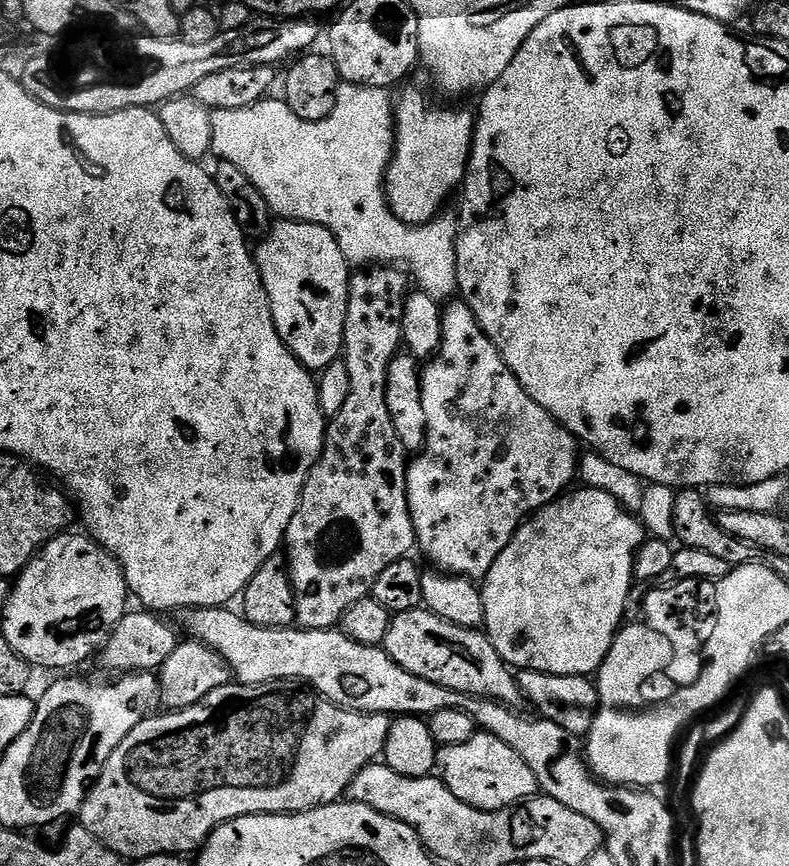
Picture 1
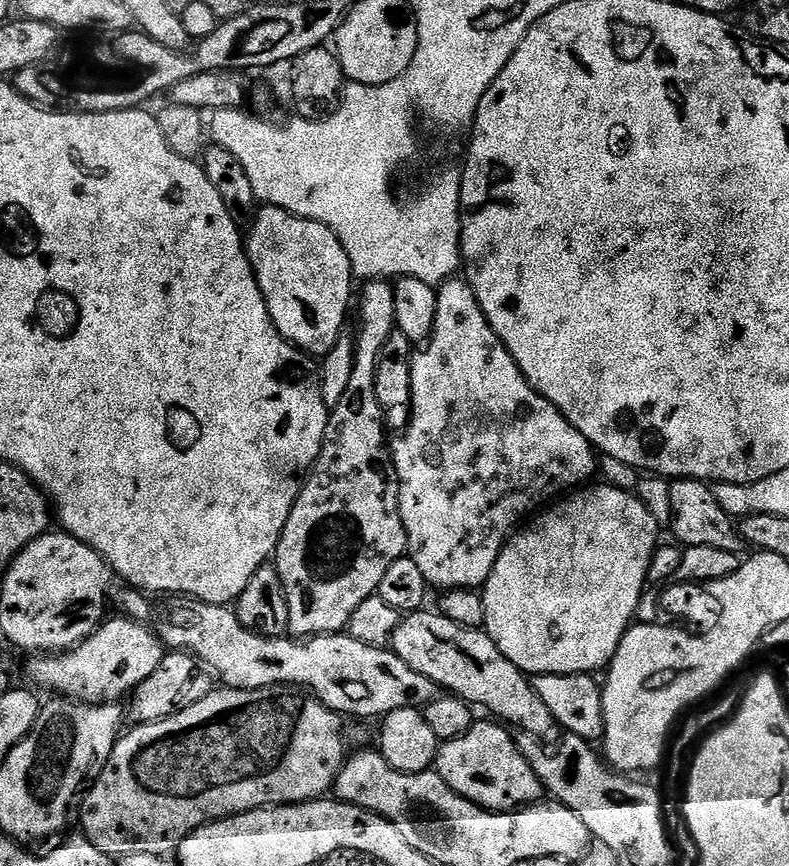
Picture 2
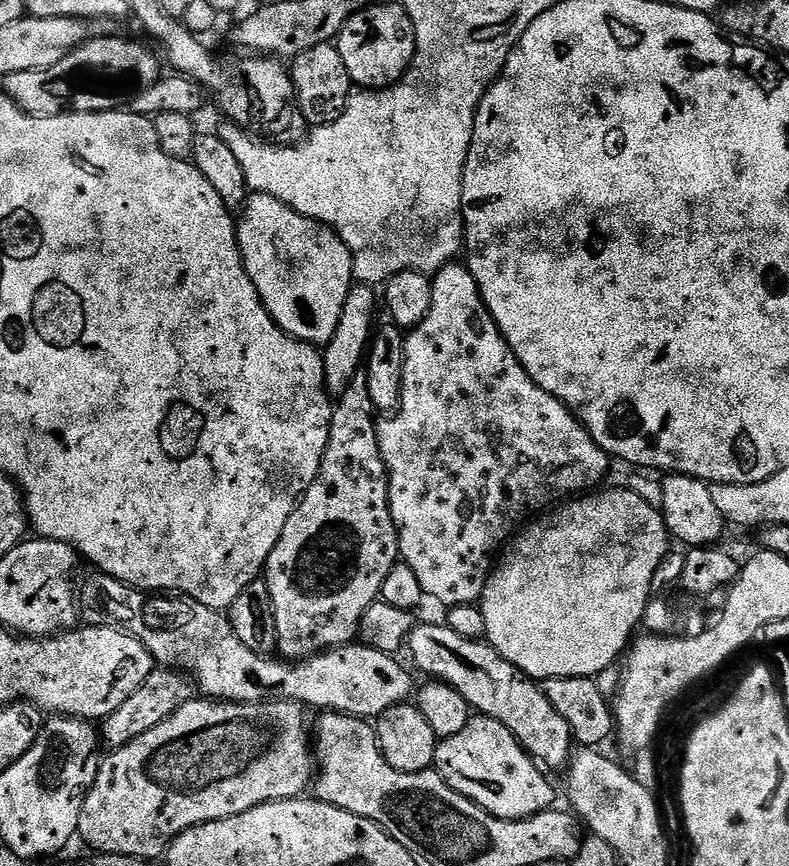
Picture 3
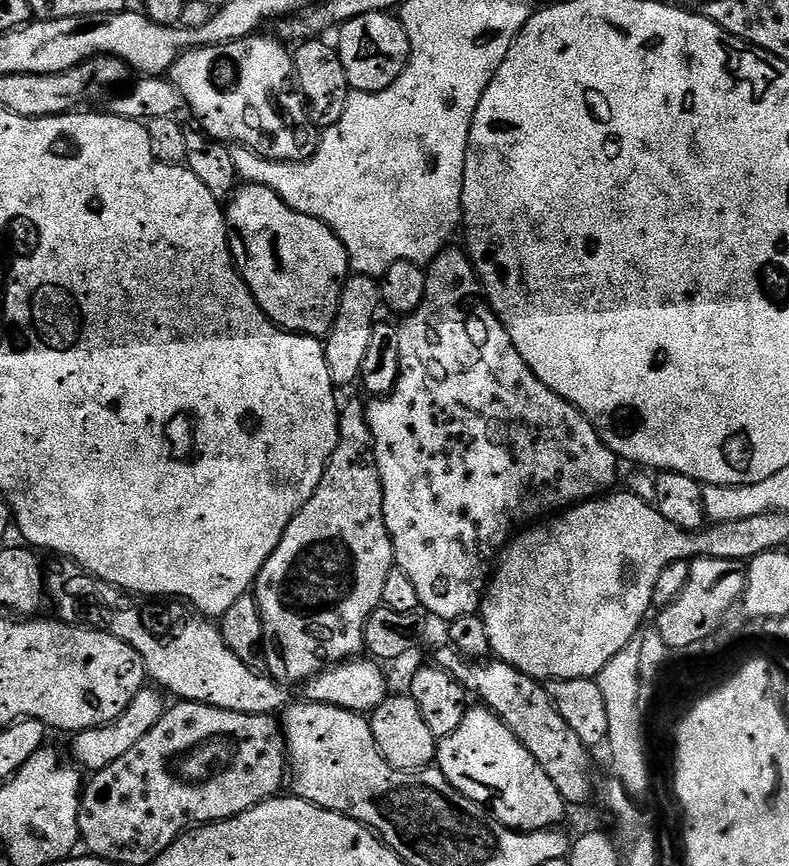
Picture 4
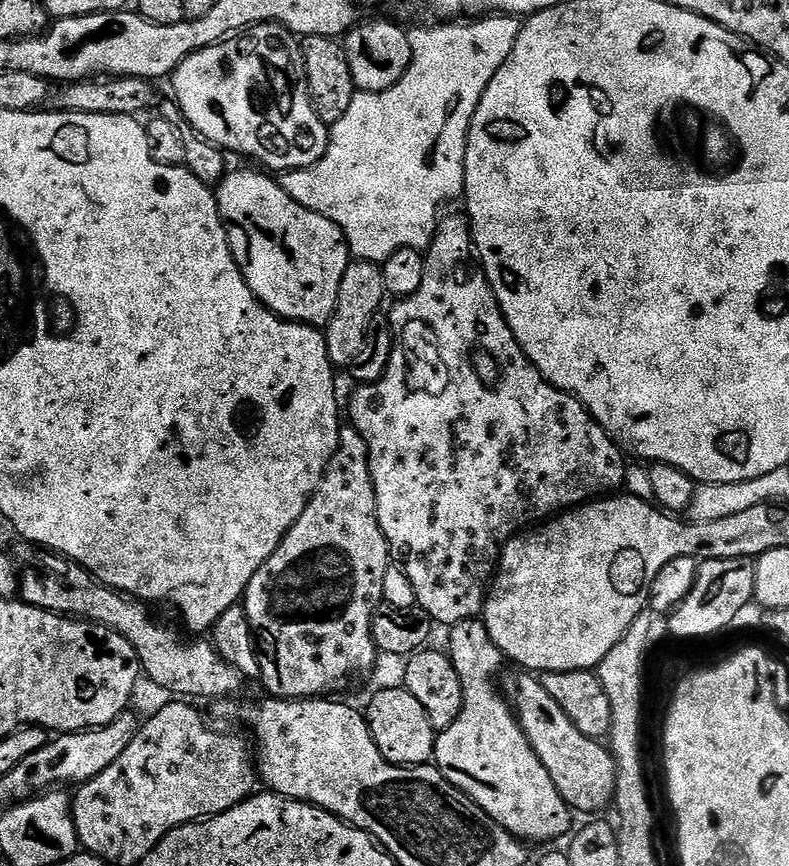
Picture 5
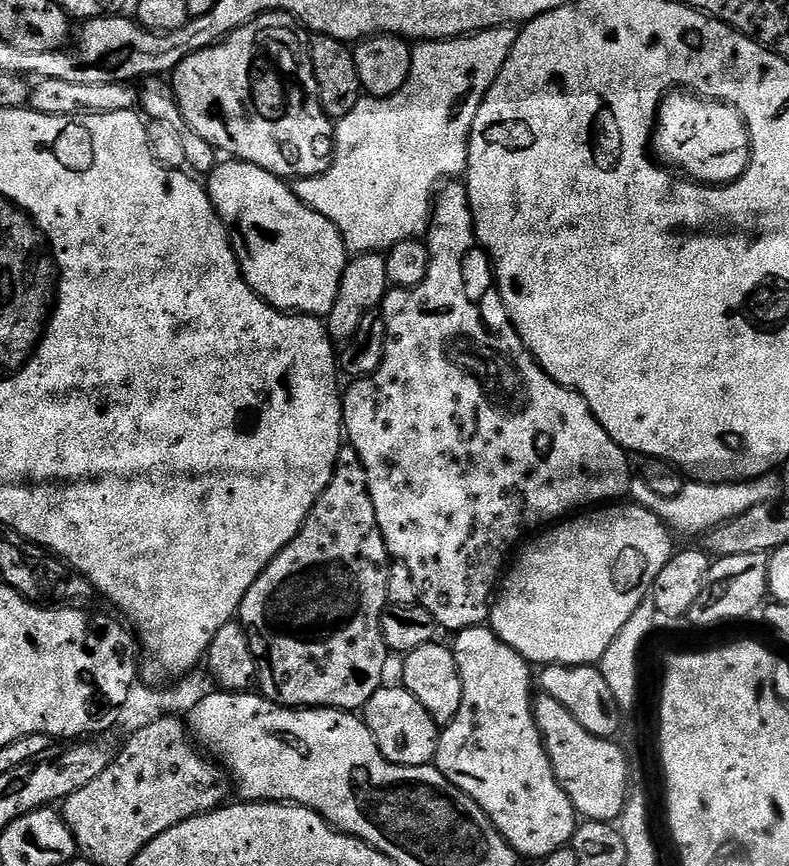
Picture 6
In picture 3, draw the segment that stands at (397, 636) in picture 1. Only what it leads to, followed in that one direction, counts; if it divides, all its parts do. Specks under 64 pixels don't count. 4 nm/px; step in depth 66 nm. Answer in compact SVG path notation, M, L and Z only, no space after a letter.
M420 622L408 636L406 652L425 672L425 677L454 686L454 690L458 690L458 694L462 694L462 698L466 698L479 715L502 722L502 726L514 734L533 760L544 766L549 764L552 768L563 769L567 765L568 757L574 751L574 741L570 726L566 726L566 718L550 706L550 698L546 698L543 687L537 681L502 658L491 644L480 638L462 638L462 634L454 634L454 630L450 630L444 622Z

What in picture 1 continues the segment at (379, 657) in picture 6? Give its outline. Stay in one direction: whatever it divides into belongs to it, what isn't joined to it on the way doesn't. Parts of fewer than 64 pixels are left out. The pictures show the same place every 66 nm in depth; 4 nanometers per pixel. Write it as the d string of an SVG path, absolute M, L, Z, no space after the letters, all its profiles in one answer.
M396 266L361 268L351 273L348 282L342 359L346 370L350 370L350 395L342 410L327 421L322 454L312 467L298 510L284 535L288 576L296 594L296 624L301 628L335 629L346 610L371 593L378 574L416 548L416 531L408 505L406 453L398 442L398 434L394 434L390 410L386 410L386 370L404 342L402 310L409 291L408 273Z

